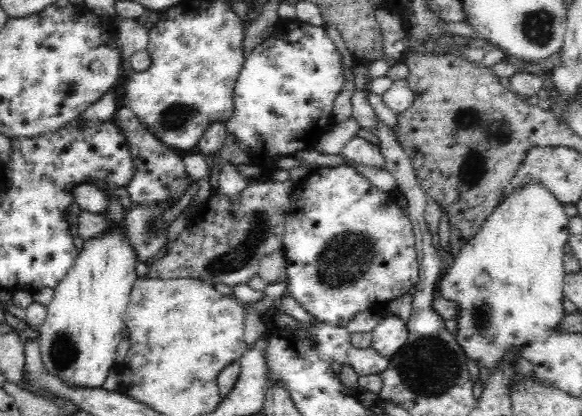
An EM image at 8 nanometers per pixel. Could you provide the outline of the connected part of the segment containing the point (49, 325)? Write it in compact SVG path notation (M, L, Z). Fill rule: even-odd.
M103 184L103 192L107 197L107 208L99 215L105 215L109 226L97 237L85 240L83 248L78 252L73 267L65 274L64 280L54 288L52 302L46 306L46 319L39 325L40 332L37 340L45 369L63 380L71 387L99 388L104 384L110 370L115 366L115 350L124 338L123 326L126 310L130 300L132 286L140 277L138 275L139 259L135 247L127 241L127 235L122 228L122 220L127 210L121 204L117 195L109 193L115 189L111 184Z

